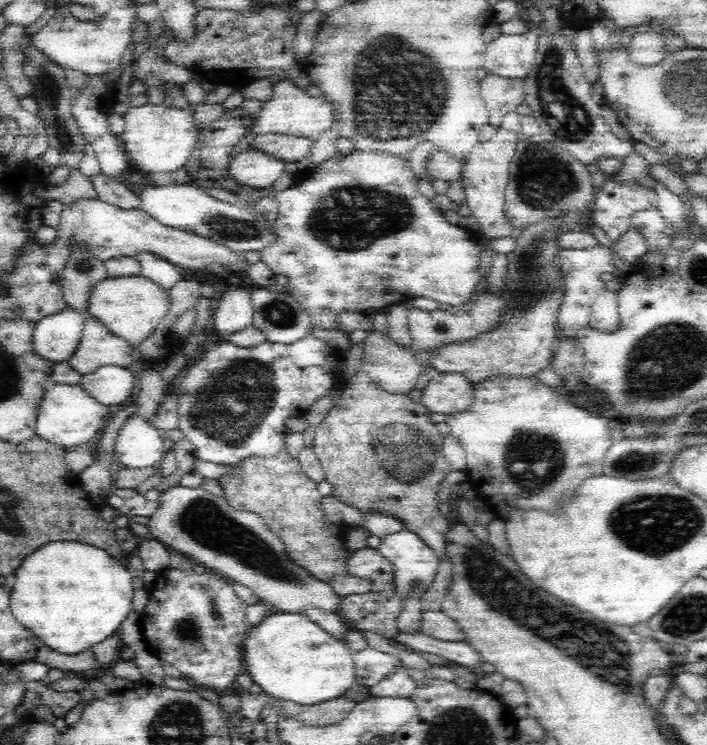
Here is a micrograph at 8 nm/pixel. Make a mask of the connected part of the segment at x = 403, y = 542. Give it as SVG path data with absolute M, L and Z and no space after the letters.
M407 530L386 536L381 540L378 549L380 554L394 565L394 585L396 585L399 600L401 602L408 600L408 598L421 600L422 596L430 590L440 562L434 551L416 534Z

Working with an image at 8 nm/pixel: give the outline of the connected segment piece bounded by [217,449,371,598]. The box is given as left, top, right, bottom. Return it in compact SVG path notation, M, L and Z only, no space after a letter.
M284 449L283 451L280 451L280 454L276 454L276 456L268 456L268 458L265 458L264 456L252 456L252 458L246 458L242 460L242 462L240 462L240 464L236 464L236 466L226 466L226 469L230 471L230 474L226 474L226 476L220 477L220 480L217 481L218 484L220 484L220 487L222 487L222 497L226 499L226 501L228 501L228 505L232 506L232 508L235 508L236 510L250 511L251 513L259 514L259 516L262 518L262 521L266 524L266 527L269 528L269 530L273 532L273 534L276 534L278 536L278 539L284 545L289 560L291 560L292 562L296 562L296 564L299 564L304 570L307 570L314 578L332 586L334 593L336 593L336 595L339 595L341 598L346 596L352 596L352 594L366 594L371 590L370 581L364 578L350 575L350 573L348 573L348 569L346 569L346 560L348 560L348 556L350 556L352 552L346 551L344 547L344 542L347 541L347 532L350 529L348 527L345 527L344 525L337 526L336 524L331 524L325 518L325 514L322 513L323 497L321 496L320 492L318 492L319 484L313 482L311 478L306 475L306 472L304 472L304 470L302 470L301 468L298 458L293 458L289 454L287 449Z

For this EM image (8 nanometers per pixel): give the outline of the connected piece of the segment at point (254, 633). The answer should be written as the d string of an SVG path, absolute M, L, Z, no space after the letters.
M271 611L247 632L243 642L244 672L263 692L280 700L312 706L346 694L356 683L354 653L344 642L300 613Z

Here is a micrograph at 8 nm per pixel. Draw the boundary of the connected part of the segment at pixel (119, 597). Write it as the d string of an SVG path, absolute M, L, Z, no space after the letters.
M50 542L25 558L10 588L10 609L22 626L57 653L75 655L114 634L133 609L132 576L125 563L81 542Z

